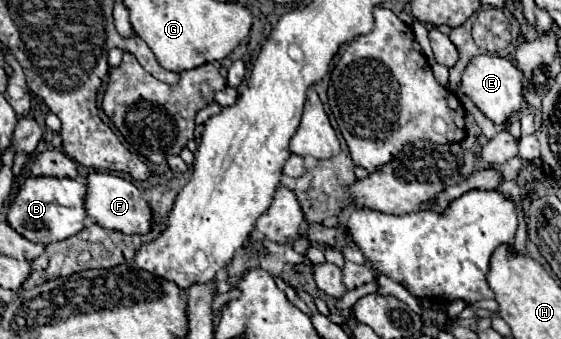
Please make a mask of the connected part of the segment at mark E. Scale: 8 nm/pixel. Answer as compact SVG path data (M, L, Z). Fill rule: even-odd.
M490 54L476 56L470 62L470 66L464 70L462 86L460 90L456 90L456 94L470 96L474 104L498 126L508 122L516 112L526 108L524 96L522 96L522 70L502 56L490 56Z

